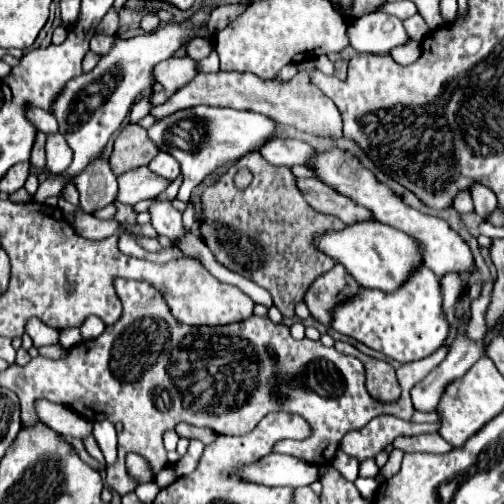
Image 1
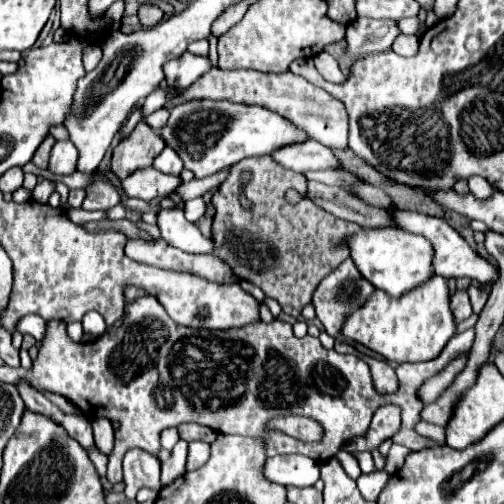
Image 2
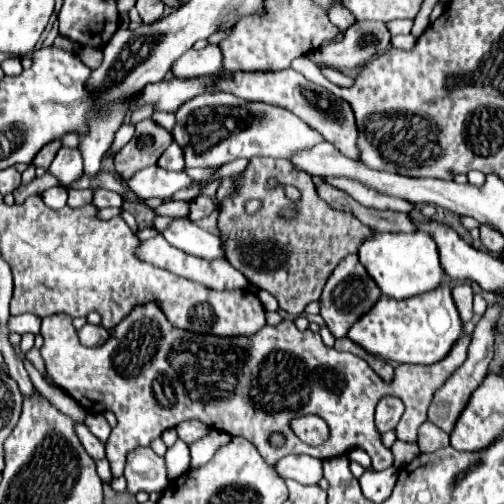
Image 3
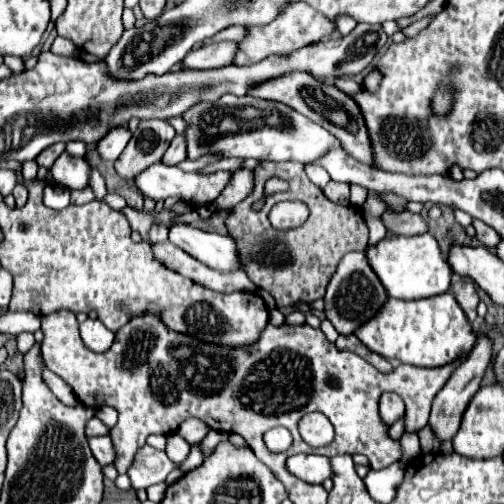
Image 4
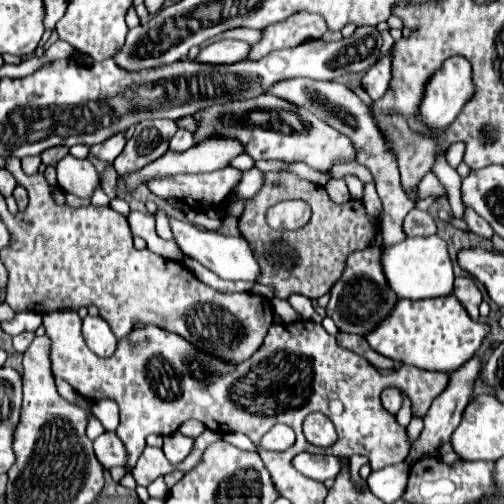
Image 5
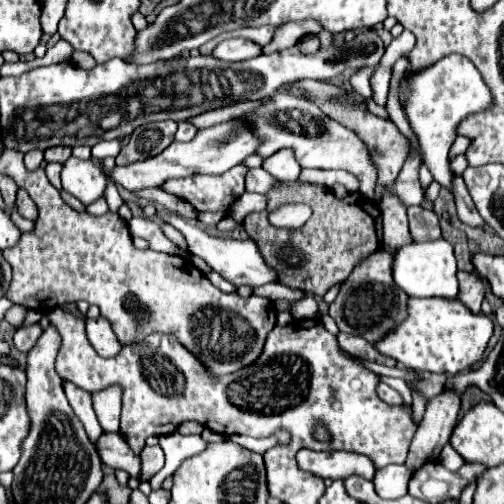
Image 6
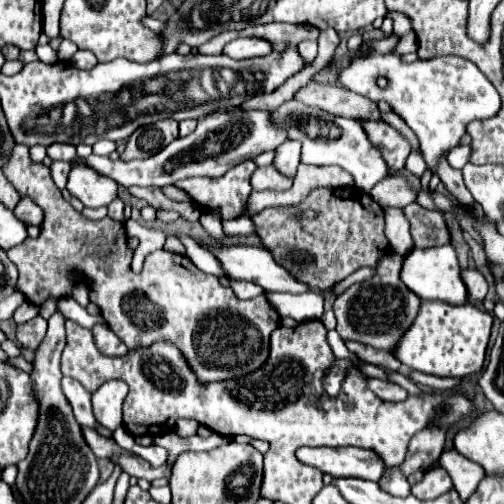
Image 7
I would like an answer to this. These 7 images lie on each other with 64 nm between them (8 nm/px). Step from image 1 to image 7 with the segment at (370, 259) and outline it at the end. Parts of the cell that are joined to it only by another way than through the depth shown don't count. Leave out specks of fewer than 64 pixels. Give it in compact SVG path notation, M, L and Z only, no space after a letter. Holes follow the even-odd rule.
M450 244L444 246L432 246L432 248L412 248L404 256L404 264L400 270L400 280L404 286L422 300L442 300L448 304L466 304L468 302L468 292L464 288L464 282L460 278L460 266L456 252Z

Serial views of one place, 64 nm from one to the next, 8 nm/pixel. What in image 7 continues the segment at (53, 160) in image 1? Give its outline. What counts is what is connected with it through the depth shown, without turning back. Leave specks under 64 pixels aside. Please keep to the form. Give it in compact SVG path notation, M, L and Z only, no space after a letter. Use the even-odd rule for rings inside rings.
M76 160L70 162L72 168L68 172L66 190L76 196L84 206L98 208L104 204L110 204L118 194L118 184L98 174L94 168L88 168L86 164L76 164Z

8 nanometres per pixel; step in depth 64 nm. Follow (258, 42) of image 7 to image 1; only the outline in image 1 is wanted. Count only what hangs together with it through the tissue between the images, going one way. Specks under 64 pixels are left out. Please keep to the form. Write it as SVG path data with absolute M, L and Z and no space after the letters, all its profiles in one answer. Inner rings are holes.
M188 56L186 58L168 58L168 60L162 60L160 64L156 64L156 84L160 84L162 90L153 92L151 96L152 107L163 104L178 88L188 84L194 76L196 76L196 62Z

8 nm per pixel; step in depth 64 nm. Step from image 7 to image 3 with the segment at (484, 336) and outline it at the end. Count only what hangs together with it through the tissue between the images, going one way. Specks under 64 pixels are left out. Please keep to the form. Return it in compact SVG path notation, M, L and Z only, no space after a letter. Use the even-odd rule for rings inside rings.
M444 280L444 284L432 292L408 300L394 300L382 294L380 302L376 302L358 324L352 324L346 336L368 352L398 364L434 364L442 360L462 336L462 320L450 294L450 280Z

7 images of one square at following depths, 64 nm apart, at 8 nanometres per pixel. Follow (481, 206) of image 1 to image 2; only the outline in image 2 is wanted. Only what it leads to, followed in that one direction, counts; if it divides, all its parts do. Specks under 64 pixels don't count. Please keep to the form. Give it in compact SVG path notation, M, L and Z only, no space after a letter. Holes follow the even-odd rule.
M472 176L468 180L468 186L470 186L470 192L474 196L478 196L480 200L486 200L492 194L492 186L484 178L480 178L480 176Z

